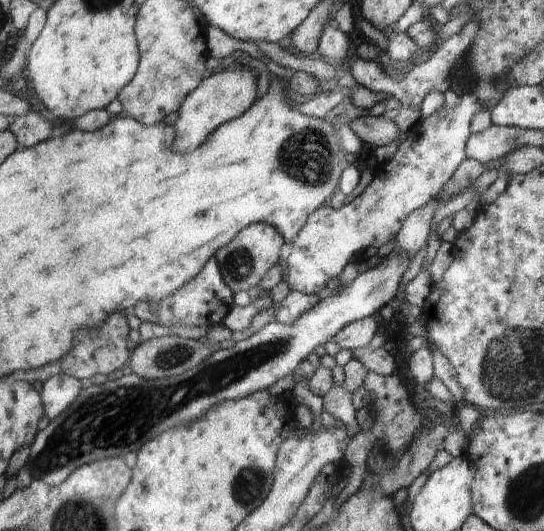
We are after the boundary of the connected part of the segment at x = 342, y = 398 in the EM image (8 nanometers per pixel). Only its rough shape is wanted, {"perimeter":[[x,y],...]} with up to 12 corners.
{"perimeter":[[342,385],[324,395],[324,407],[346,426],[353,437],[361,430],[351,402]]}

